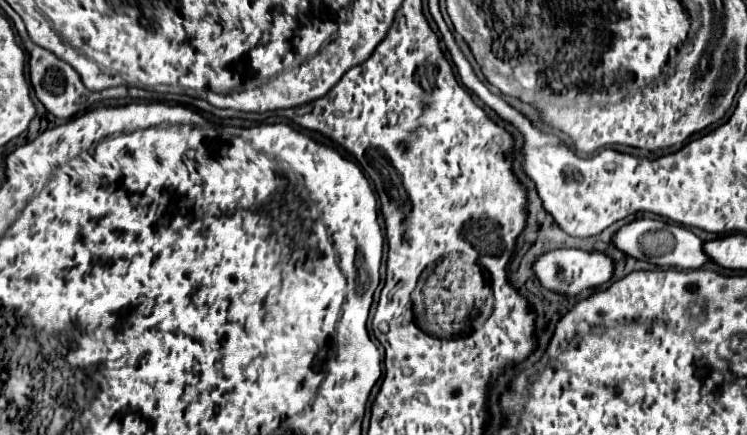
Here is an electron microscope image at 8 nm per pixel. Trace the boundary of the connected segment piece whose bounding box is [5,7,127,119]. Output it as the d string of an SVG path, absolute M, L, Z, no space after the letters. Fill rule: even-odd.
M5 9L7 15L13 19L15 23L15 29L19 33L19 37L22 41L24 50L29 53L29 82L33 89L35 89L35 95L37 99L59 119L69 119L69 117L75 117L83 111L87 111L89 105L97 103L97 101L103 101L103 99L119 99L119 97L125 97L127 95L127 87L121 85L121 87L109 87L107 91L101 91L101 93L93 93L93 91L87 91L79 73L65 61L61 61L59 57L55 57L51 51L35 45L29 35L27 35L27 29L21 21L21 17L13 11L13 9Z

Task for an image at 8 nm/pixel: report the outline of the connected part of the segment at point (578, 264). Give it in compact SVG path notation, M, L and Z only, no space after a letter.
M553 249L549 253L543 253L533 263L533 273L551 291L557 291L563 295L579 295L589 287L599 287L607 283L613 275L613 263L603 253L587 253L581 249Z

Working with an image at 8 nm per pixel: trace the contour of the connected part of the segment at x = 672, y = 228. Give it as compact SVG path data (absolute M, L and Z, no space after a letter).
M635 219L627 225L623 225L619 231L613 233L611 237L613 245L635 259L645 257L645 261L655 263L659 267L677 267L677 269L699 269L707 259L707 255L701 249L701 239L691 233L689 229L681 225L673 225L667 221L657 221L657 219Z

